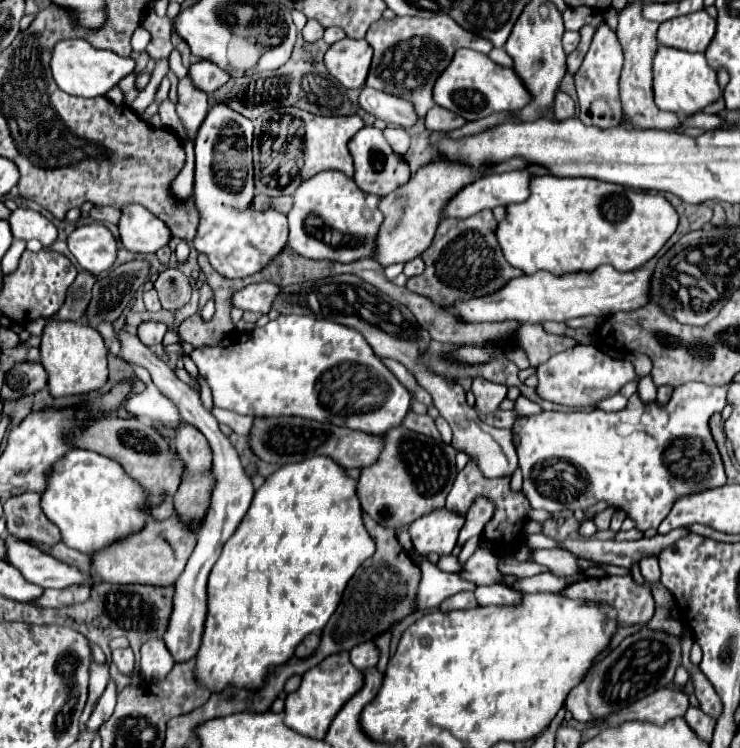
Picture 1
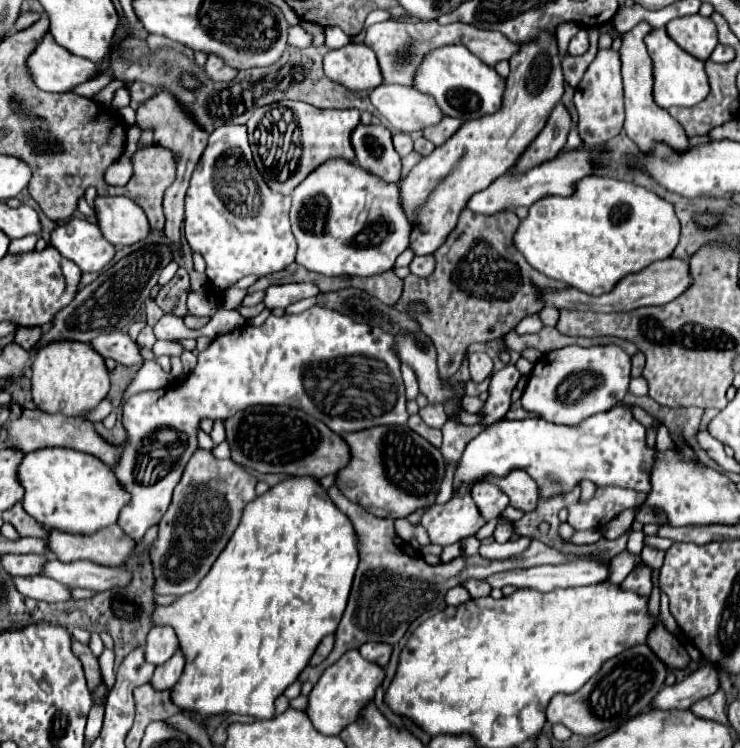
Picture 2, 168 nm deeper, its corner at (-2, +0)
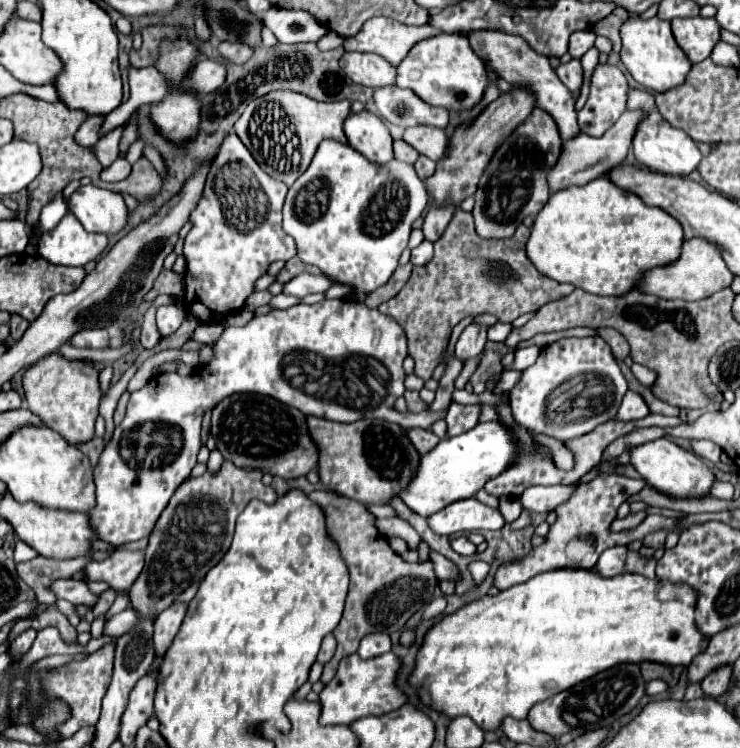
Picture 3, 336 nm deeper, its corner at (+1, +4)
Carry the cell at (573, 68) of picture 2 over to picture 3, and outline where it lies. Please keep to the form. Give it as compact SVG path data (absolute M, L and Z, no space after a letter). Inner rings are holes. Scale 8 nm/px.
M572 59L568 63L560 63L556 67L556 73L560 77L560 81L570 89L570 91L578 91L582 87L582 79L584 79L584 71L580 65L580 59Z

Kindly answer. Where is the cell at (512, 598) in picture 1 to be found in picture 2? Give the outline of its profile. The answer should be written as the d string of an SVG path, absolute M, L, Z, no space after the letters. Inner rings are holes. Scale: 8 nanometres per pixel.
M467 579L467 581L463 581L463 587L469 591L469 595L471 595L473 599L487 597L487 595L491 593L489 583L483 583L481 579L479 579L479 581L477 581L477 579Z

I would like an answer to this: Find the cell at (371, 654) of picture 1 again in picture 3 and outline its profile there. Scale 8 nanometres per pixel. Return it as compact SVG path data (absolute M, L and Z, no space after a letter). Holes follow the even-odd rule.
M372 633L372 635L366 635L360 641L358 655L362 659L372 659L372 657L384 655L388 651L390 651L390 639L388 639L388 635L384 635L384 633Z

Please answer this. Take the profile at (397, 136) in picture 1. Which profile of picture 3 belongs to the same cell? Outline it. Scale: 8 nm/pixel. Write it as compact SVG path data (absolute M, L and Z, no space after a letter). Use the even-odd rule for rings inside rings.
M396 139L394 141L394 157L398 159L398 161L404 161L404 163L414 163L416 159L418 159L418 153L416 153L416 149L412 147L412 145L408 145L404 139Z

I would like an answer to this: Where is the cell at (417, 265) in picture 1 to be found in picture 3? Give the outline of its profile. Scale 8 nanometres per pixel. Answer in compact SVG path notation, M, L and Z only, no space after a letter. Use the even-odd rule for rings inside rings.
M424 241L420 247L412 249L412 259L410 259L412 265L424 267L430 261L432 261L432 243L430 241Z

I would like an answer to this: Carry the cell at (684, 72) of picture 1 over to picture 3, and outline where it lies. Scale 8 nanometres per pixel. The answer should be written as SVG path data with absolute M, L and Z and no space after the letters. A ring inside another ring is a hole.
M630 15L630 19L620 29L620 35L622 35L622 51L620 51L622 63L642 87L652 89L656 93L664 93L684 85L692 63L686 57L686 53L678 47L670 31L670 21L662 21L658 17L644 21L638 15Z

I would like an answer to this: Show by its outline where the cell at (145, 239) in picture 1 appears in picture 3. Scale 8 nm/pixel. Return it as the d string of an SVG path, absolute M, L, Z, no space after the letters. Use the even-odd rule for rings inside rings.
M82 185L68 205L86 231L116 235L128 225L128 207L120 193Z

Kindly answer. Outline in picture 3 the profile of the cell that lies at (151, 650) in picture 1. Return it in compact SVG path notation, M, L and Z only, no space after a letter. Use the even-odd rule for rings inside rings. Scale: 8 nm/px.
M174 603L170 605L168 609L164 609L158 619L154 621L154 651L156 651L156 657L162 657L166 655L168 647L172 645L180 625L182 625L182 619L184 619L184 613L186 613L186 605L182 603Z

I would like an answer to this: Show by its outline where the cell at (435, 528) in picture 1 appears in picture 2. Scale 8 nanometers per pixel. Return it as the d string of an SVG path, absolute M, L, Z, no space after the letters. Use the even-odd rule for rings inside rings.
M457 493L443 505L431 505L421 519L431 543L437 545L451 545L475 535L485 523L469 493Z

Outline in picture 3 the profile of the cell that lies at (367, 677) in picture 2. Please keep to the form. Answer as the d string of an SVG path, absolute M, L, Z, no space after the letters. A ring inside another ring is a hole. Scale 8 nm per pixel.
M356 653L340 661L334 679L320 693L320 725L348 725L368 715L384 715L406 703L406 697L396 689L396 671L400 661L394 653L374 659L360 659Z

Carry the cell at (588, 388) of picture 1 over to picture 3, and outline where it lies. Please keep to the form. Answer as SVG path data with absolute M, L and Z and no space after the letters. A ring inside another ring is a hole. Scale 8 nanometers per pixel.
M566 337L546 345L540 351L538 361L522 371L520 381L510 391L510 409L518 425L554 437L558 441L570 441L594 431L598 425L606 423L616 415L624 393L628 391L626 379L612 355L610 345L602 337Z

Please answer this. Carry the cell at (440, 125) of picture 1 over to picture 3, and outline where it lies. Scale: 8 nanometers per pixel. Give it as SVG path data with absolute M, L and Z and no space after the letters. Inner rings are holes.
M416 125L404 131L404 141L410 143L418 153L438 161L446 151L446 129L432 125Z

